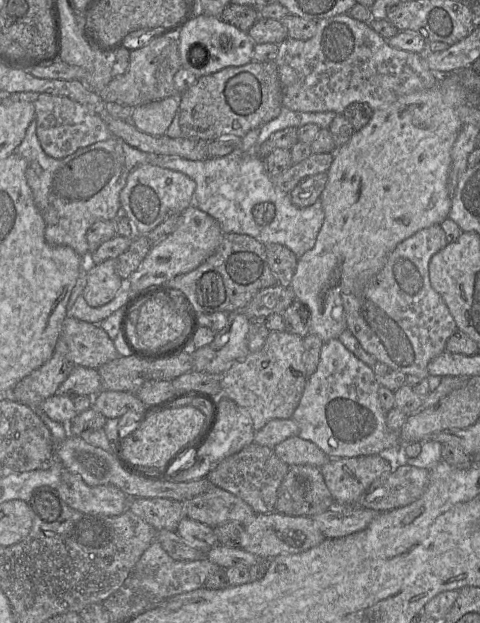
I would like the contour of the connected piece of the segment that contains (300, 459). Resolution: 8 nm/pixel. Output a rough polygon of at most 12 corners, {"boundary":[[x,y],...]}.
{"boundary":[[292,436],[274,447],[287,465],[322,467],[329,458],[310,441]]}

